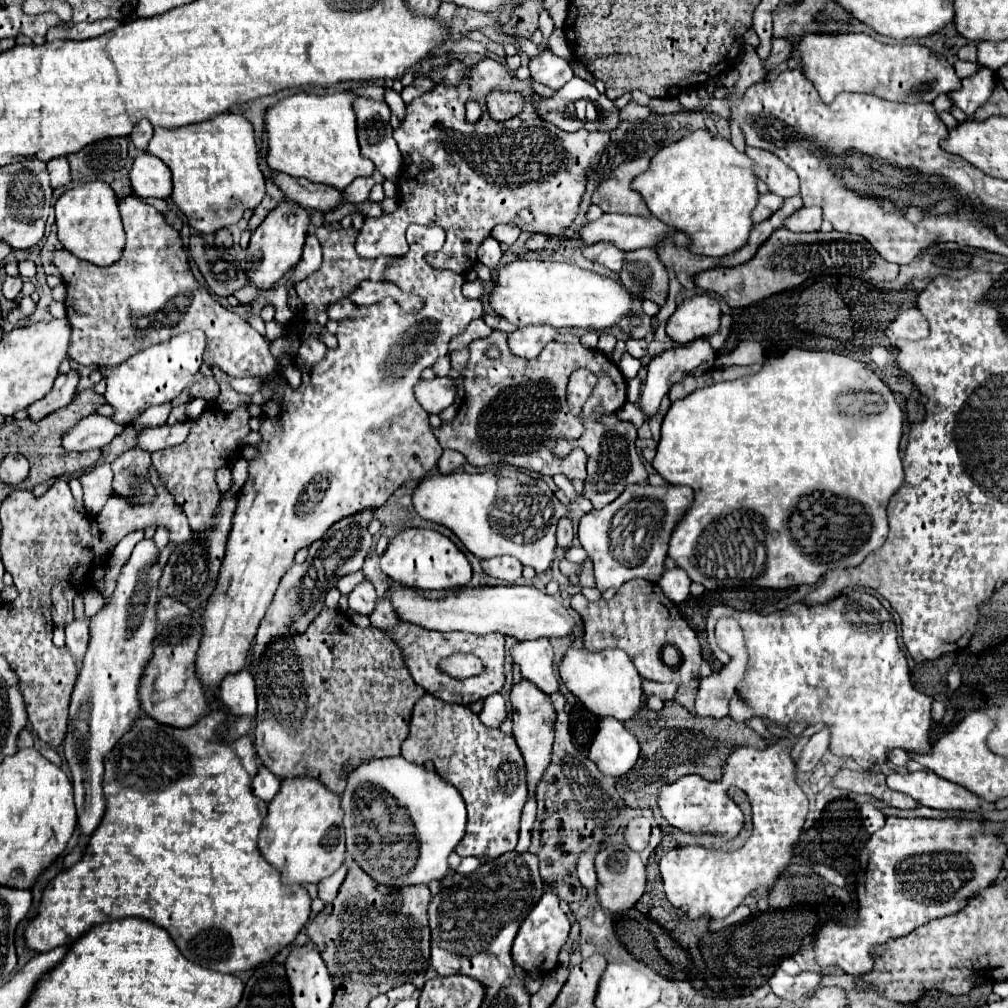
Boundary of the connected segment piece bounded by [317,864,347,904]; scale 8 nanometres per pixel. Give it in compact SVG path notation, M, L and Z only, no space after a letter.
M341 864L341 868L333 876L329 876L329 878L325 878L325 880L321 880L317 884L319 886L319 898L323 902L327 902L327 904L333 902L337 892L339 892L339 888L341 888L341 884L343 884L343 880L345 880L345 876L347 876L347 866Z

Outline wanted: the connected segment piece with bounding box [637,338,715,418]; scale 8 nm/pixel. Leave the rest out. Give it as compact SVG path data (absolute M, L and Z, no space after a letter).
M699 338L699 340L695 340L695 342L687 344L687 346L675 346L673 350L665 350L663 354L655 356L649 362L649 366L647 366L647 380L643 384L643 392L641 392L641 398L637 402L639 408L641 408L641 412L647 418L655 416L657 410L659 410L661 398L671 390L673 384L677 384L681 378L685 378L689 374L698 374L700 376L713 368L713 364L715 364L715 350L711 348L711 344L705 338L703 340Z

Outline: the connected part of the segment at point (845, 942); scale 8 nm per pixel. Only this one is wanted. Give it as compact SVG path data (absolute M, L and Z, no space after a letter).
M887 816L885 826L871 835L865 848L861 850L859 862L861 878L857 880L857 902L859 918L855 926L837 926L833 922L825 924L815 940L815 960L819 966L839 966L843 972L861 976L873 968L873 952L877 946L897 940L917 930L919 926L955 914L967 906L967 902L981 890L995 884L1007 848L995 836L993 826L985 826L979 820L965 818L899 818Z

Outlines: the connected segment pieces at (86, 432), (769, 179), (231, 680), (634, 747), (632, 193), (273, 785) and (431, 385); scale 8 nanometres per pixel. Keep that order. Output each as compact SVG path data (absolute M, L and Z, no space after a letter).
M89 414L87 418L83 418L79 424L75 424L75 428L71 428L65 434L63 446L67 446L67 450L75 450L75 452L103 448L115 436L119 436L123 432L123 428L125 428L123 424L111 420L109 416Z
M747 146L745 154L749 158L753 158L755 166L757 166L757 176L769 186L771 192L779 194L781 198L789 198L799 194L799 178L793 170L789 170L775 154L761 150L761 148L753 148Z
M249 670L227 674L219 686L219 698L233 716L255 716L257 696L253 674Z
M601 718L589 758L605 776L619 778L627 774L639 758L637 738L619 720Z
M635 158L617 166L611 178L605 178L601 186L593 194L593 204L597 204L603 212L617 212L617 214L649 214L643 196L631 188L631 182L647 172L651 160L649 158Z
M261 766L259 774L255 776L255 780L251 784L251 788L253 788L255 796L263 798L265 802L271 802L275 798L275 794L279 792L279 788L281 788L281 778L277 778L271 770Z
M451 376L435 378L431 382L421 380L419 386L415 386L415 396L423 406L423 410L427 410L429 414L441 414L455 402L457 396L455 380Z

